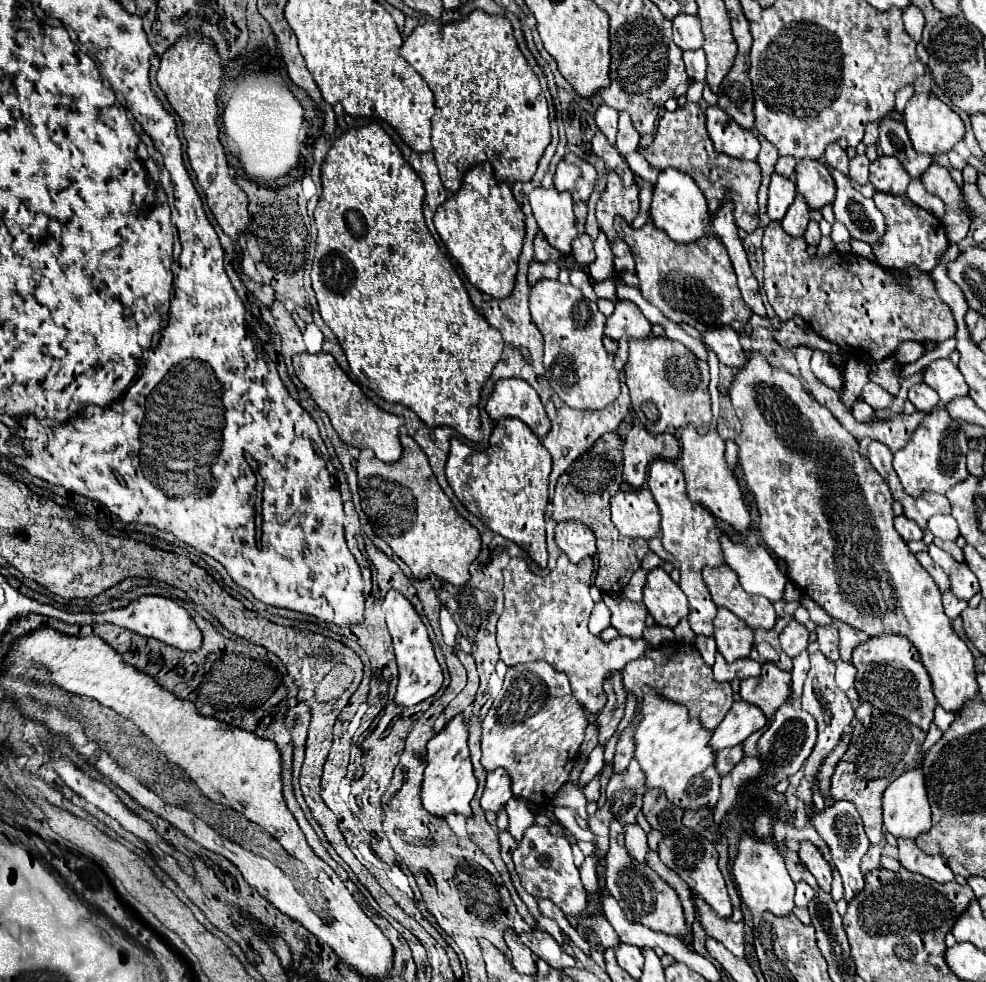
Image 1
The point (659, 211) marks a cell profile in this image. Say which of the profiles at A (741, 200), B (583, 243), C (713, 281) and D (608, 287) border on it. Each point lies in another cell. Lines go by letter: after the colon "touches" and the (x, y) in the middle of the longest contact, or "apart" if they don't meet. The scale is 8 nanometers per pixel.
A: touches (694, 183)
B: apart
C: touches (671, 237)
D: apart

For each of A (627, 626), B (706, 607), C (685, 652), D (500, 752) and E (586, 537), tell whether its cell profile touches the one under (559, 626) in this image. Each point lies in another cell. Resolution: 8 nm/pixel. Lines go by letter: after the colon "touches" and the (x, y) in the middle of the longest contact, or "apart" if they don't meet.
A: touches (630, 638)
B: apart
C: touches (636, 658)
D: touches (558, 671)
E: touches (571, 561)

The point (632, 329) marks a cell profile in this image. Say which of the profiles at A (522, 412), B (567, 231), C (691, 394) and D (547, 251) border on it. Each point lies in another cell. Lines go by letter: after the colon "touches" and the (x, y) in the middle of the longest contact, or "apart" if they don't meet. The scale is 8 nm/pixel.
A: apart
B: apart
C: touches (640, 338)
D: apart

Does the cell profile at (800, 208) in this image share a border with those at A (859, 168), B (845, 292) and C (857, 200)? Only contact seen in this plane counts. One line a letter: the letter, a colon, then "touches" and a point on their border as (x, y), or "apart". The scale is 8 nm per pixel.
A: apart
B: touches (787, 231)
C: apart

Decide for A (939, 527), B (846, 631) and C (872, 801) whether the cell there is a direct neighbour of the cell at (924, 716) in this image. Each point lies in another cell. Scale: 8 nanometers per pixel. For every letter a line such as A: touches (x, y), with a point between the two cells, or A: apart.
A: apart
B: touches (854, 650)
C: touches (894, 714)

